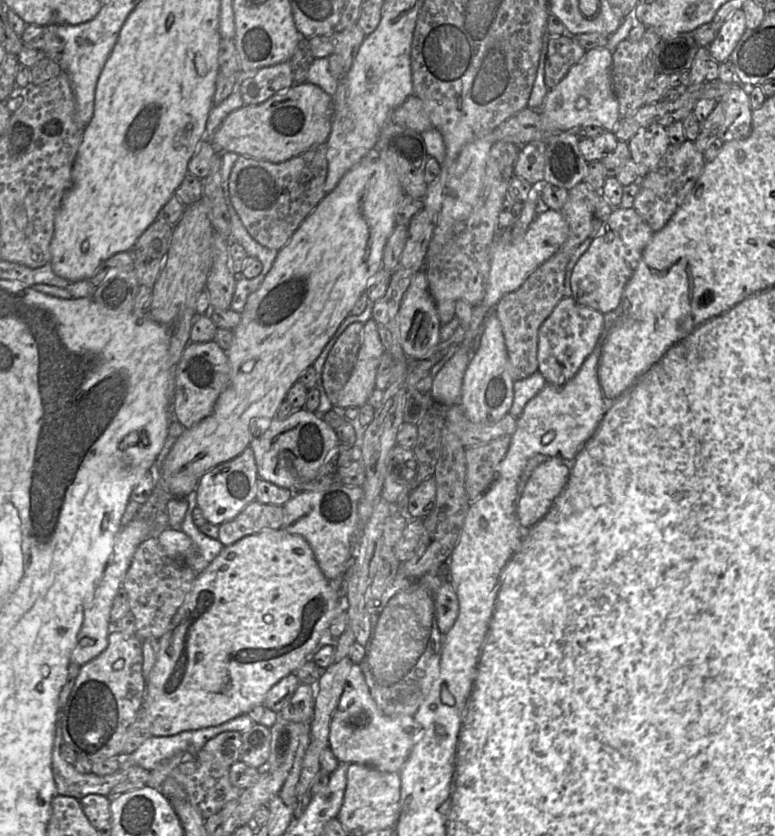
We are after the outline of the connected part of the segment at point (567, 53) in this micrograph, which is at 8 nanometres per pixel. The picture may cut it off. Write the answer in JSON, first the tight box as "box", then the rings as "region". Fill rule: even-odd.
{"box":[544,32,586,90],"region":[[[567,32],[550,36],[544,64],[544,82],[548,90],[554,88],[585,55],[586,50]]]}

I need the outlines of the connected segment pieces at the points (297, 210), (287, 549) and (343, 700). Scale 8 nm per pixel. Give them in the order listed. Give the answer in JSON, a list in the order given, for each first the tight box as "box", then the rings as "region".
[{"box":[228,142,326,252],"region":[[[325,142],[282,163],[238,157],[228,180],[230,199],[245,229],[260,245],[279,252],[323,199],[326,153]]]},{"box":[143,529,343,736],"region":[[[266,529],[259,533],[246,536],[233,545],[224,547],[220,554],[196,577],[192,590],[171,620],[165,633],[159,638],[159,651],[144,689],[143,707],[145,707],[149,728],[152,736],[171,736],[184,731],[198,730],[221,725],[259,704],[263,704],[268,691],[283,677],[294,673],[307,659],[311,652],[323,644],[333,644],[329,627],[342,609],[343,600],[331,586],[320,570],[314,553],[308,542],[298,534],[289,533],[283,529]]]},{"box":[329,664,420,772],"region":[[[353,664],[333,714],[329,747],[339,763],[358,763],[381,772],[398,772],[405,764],[420,735],[420,725],[410,715],[386,715],[377,706],[359,664]]]}]

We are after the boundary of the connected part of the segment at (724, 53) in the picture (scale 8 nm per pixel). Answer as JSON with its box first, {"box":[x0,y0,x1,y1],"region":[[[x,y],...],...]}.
{"box":[708,9,746,63],"region":[[[738,9],[724,22],[715,40],[708,46],[709,53],[718,63],[730,59],[730,55],[746,31],[743,9]]]}

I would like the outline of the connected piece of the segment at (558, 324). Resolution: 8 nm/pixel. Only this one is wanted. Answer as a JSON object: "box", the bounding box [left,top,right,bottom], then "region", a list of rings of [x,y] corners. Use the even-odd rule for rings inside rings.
{"box":[538,297,604,386],"region":[[[563,297],[542,323],[538,334],[538,369],[547,384],[560,386],[570,380],[593,351],[604,324],[604,315]]]}

